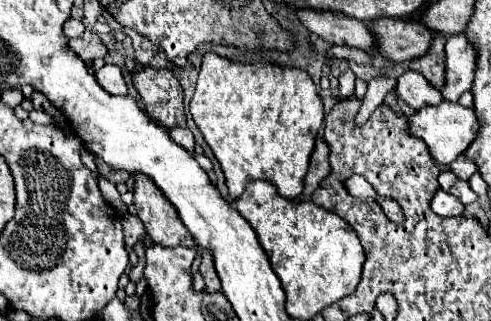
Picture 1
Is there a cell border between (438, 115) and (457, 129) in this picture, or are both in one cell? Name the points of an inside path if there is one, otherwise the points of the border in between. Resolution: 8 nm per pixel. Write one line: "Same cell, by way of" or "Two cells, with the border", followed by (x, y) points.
Same cell, by way of (445, 126)

